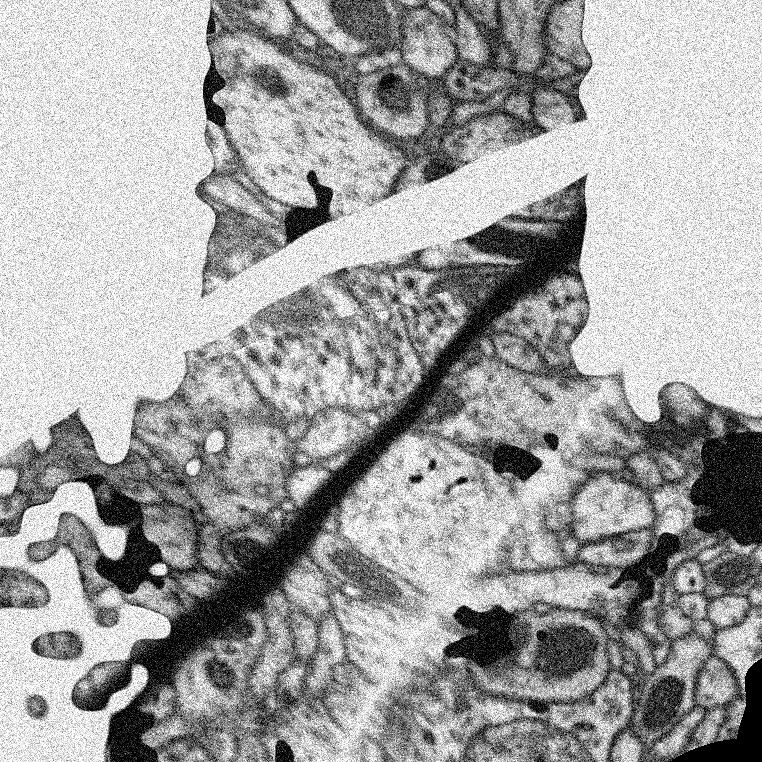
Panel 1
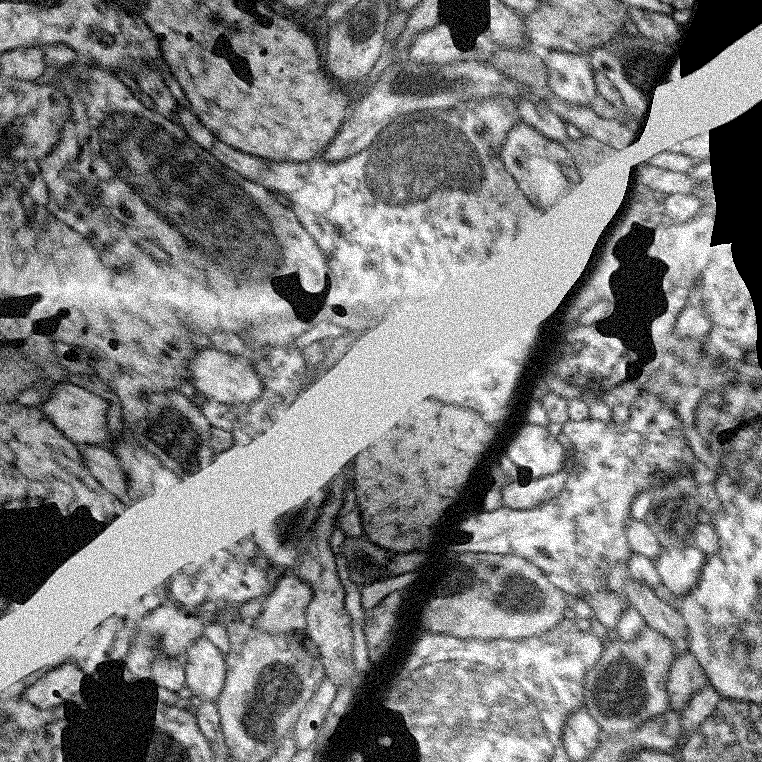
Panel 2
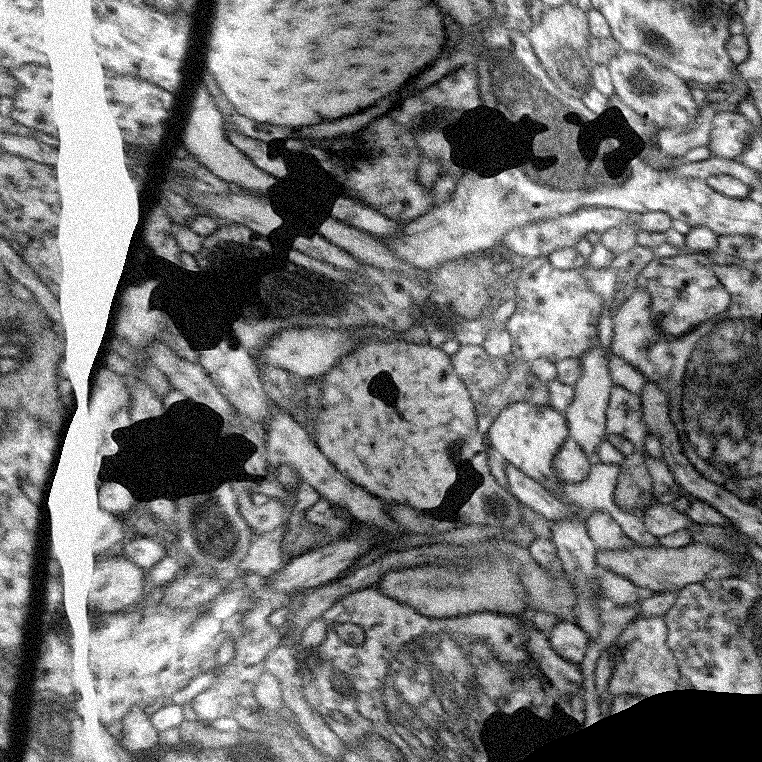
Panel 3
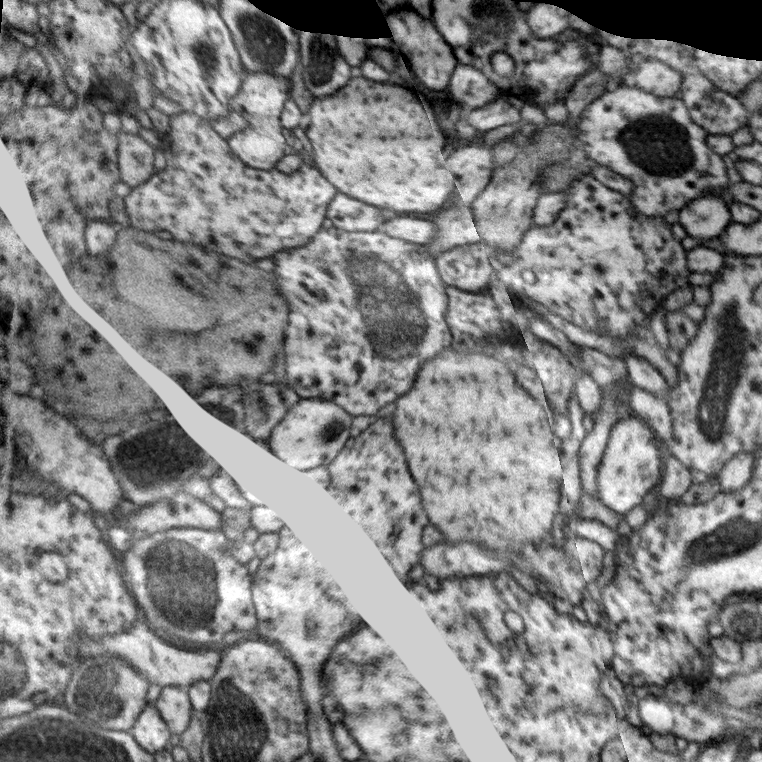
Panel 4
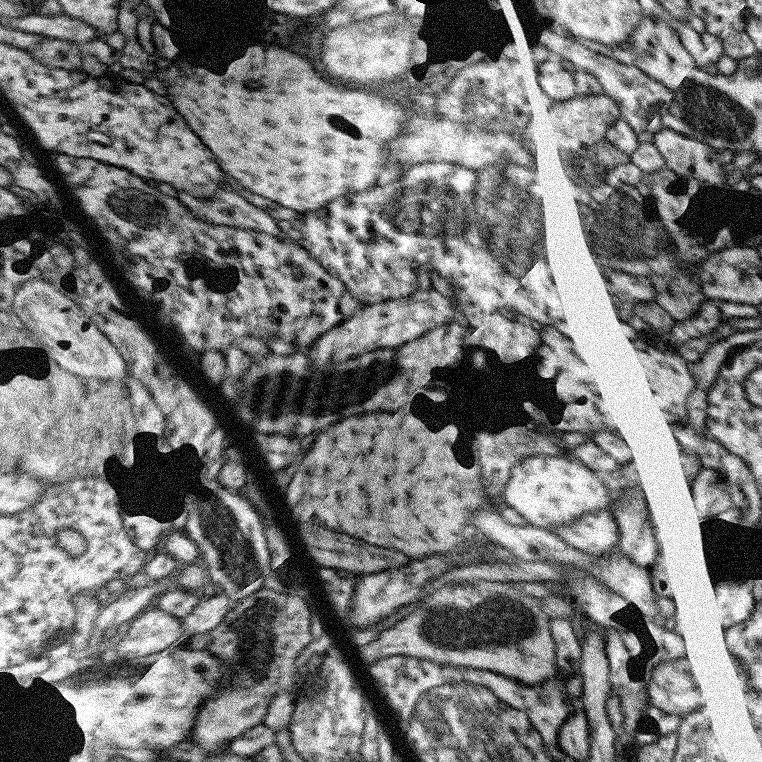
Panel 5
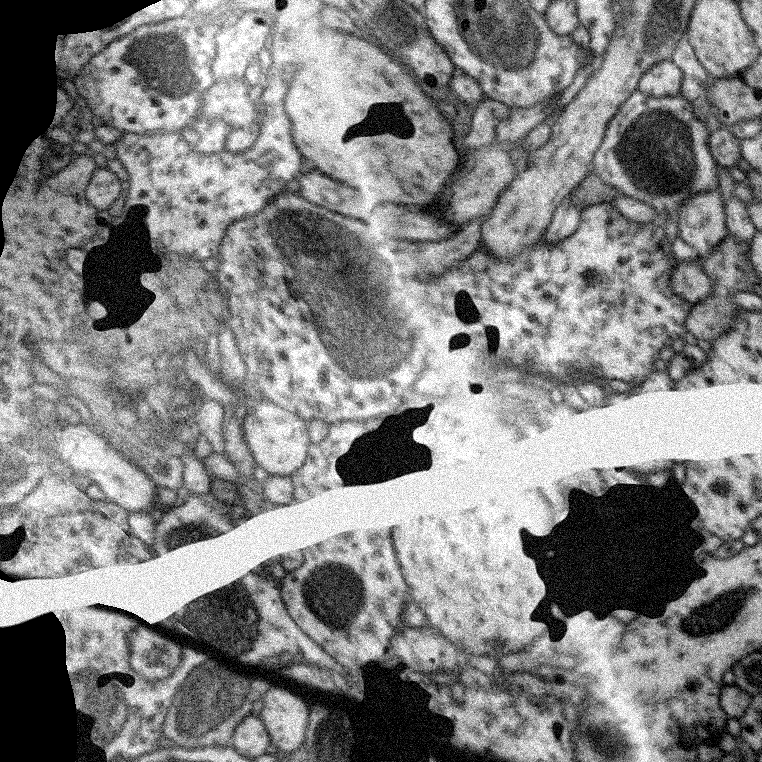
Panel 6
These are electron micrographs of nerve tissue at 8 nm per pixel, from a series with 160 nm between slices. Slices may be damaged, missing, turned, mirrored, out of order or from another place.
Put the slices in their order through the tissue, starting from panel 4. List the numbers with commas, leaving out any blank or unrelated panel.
4, 6, 2, 1, 5, 3

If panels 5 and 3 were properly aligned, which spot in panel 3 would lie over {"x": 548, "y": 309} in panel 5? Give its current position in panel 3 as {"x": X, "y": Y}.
{"x": 544, "y": 244}

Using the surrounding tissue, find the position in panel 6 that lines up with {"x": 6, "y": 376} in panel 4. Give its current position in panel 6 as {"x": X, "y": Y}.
{"x": 9, "y": 378}

